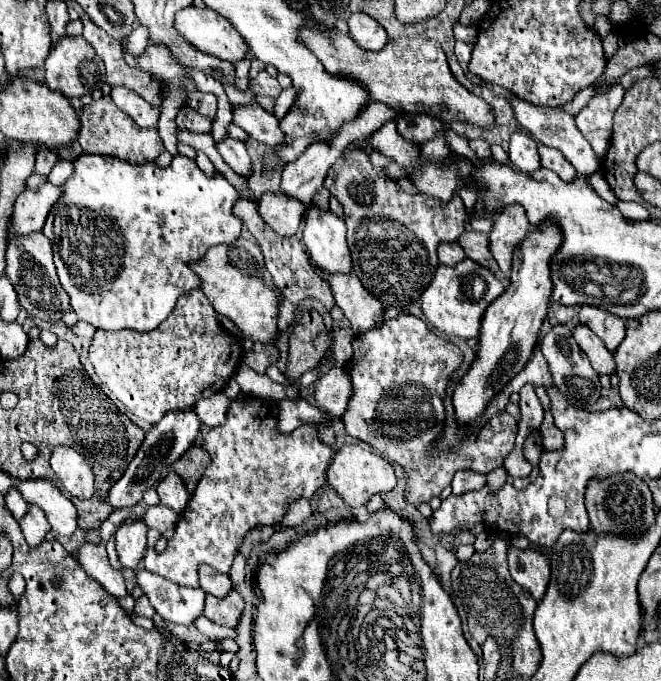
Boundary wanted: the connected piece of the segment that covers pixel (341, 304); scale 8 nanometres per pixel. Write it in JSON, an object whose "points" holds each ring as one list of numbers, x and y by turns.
{"points":[[325,273,325,283,329,283,335,305,345,313,351,321,351,329,359,335,375,327,383,305,361,285,361,281,353,275,329,275]]}

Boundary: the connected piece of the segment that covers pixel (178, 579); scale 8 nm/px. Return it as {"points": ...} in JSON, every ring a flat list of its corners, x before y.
{"points":[[249,399,245,403,233,401,227,413,227,423,221,427,213,427,205,435,203,449,211,455,211,465,205,469,191,501,181,513,175,525,173,539,169,539,167,549,159,557,155,557,155,551,147,551,143,557,143,567,147,571,153,571,183,587,197,587,197,567,201,563,227,573,245,533,251,527,277,523,285,515,289,503,299,497,311,499,317,489,327,483,325,469,333,455,333,449,317,439,317,431,311,425,303,425,291,435,279,435,275,431,275,403,261,399]]}

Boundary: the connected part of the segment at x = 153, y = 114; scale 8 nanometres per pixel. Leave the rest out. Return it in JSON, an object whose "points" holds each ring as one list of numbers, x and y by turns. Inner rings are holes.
{"points":[[115,87,113,89,113,99,139,127,153,127,153,129,157,129,159,107,149,105,135,91,131,91,127,87]]}

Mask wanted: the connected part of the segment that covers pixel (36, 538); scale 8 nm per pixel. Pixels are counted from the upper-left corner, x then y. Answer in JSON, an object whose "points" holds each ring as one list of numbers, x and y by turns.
{"points":[[33,503,27,505,27,515,21,518,19,523,21,523,23,535,25,535,25,541,29,543,29,547,37,547,45,539,45,535,51,531,47,517]]}

